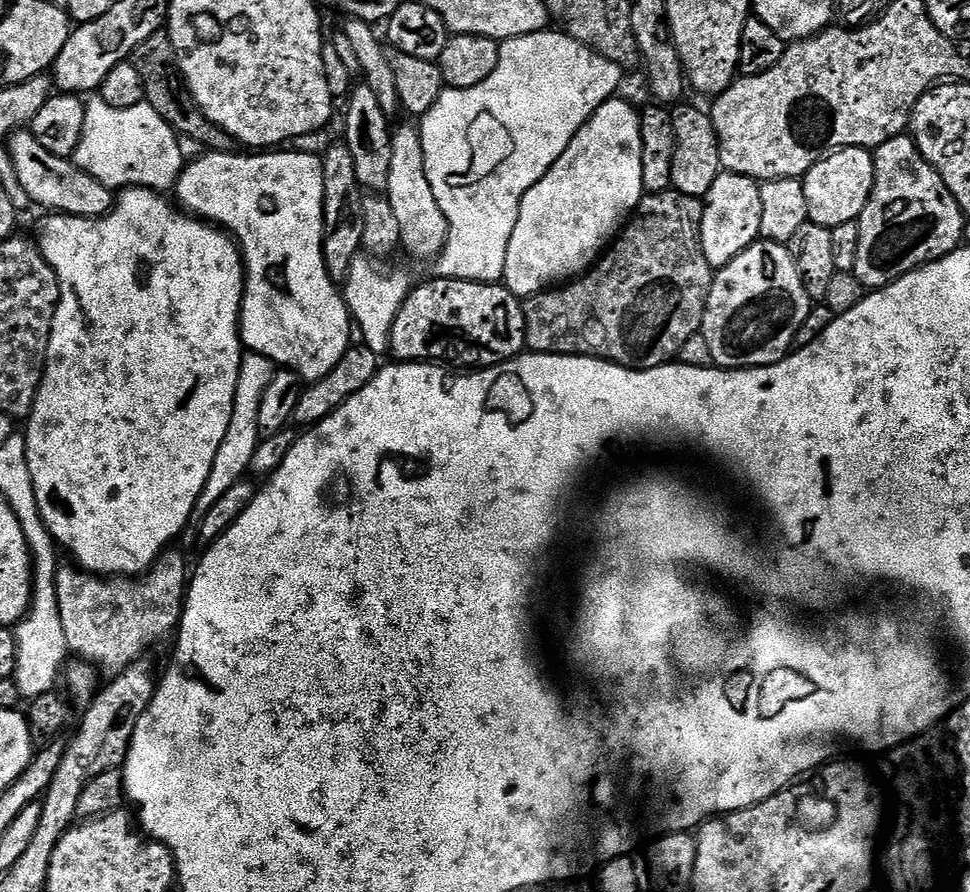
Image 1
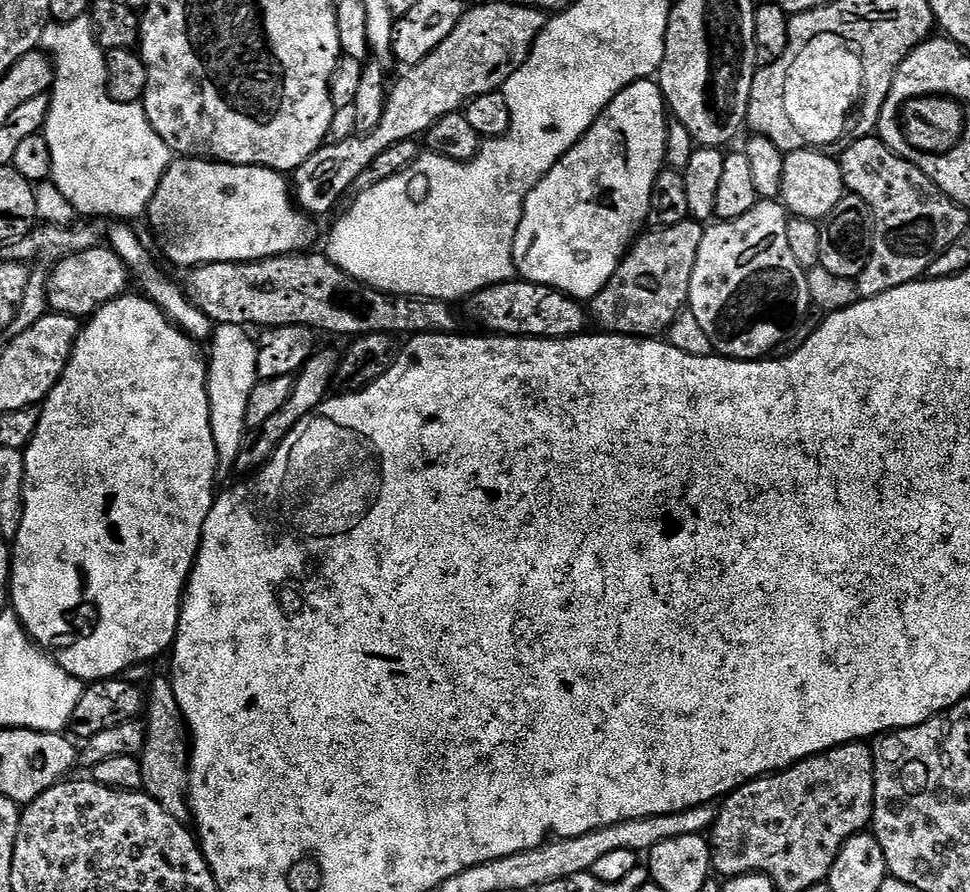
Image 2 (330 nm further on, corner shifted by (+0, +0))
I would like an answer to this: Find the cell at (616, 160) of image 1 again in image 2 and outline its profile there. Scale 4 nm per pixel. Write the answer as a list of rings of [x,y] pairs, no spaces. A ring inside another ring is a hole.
[[[649,78],[634,82],[630,86],[622,89],[612,99],[610,106],[606,106],[606,110],[596,119],[594,126],[590,126],[588,133],[573,148],[568,149],[565,156],[539,180],[536,188],[530,190],[530,194],[526,198],[522,222],[518,226],[518,234],[514,238],[514,262],[516,263],[517,273],[523,279],[534,282],[535,284],[541,284],[542,286],[550,286],[554,290],[564,292],[567,296],[573,296],[575,300],[591,302],[606,286],[606,282],[610,282],[610,278],[614,278],[620,261],[624,259],[625,254],[632,247],[636,237],[645,231],[646,225],[648,224],[650,194],[654,190],[654,182],[658,178],[658,174],[665,167],[666,157],[668,155],[666,134],[668,133],[669,119],[670,116],[666,111],[666,105],[664,103],[664,94],[661,92],[660,85],[655,79]]]

